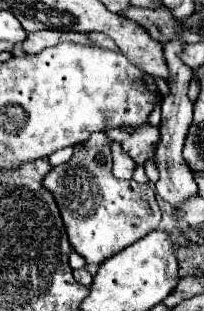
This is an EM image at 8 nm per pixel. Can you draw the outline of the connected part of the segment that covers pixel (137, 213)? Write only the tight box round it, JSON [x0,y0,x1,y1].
[42,133,160,265]

